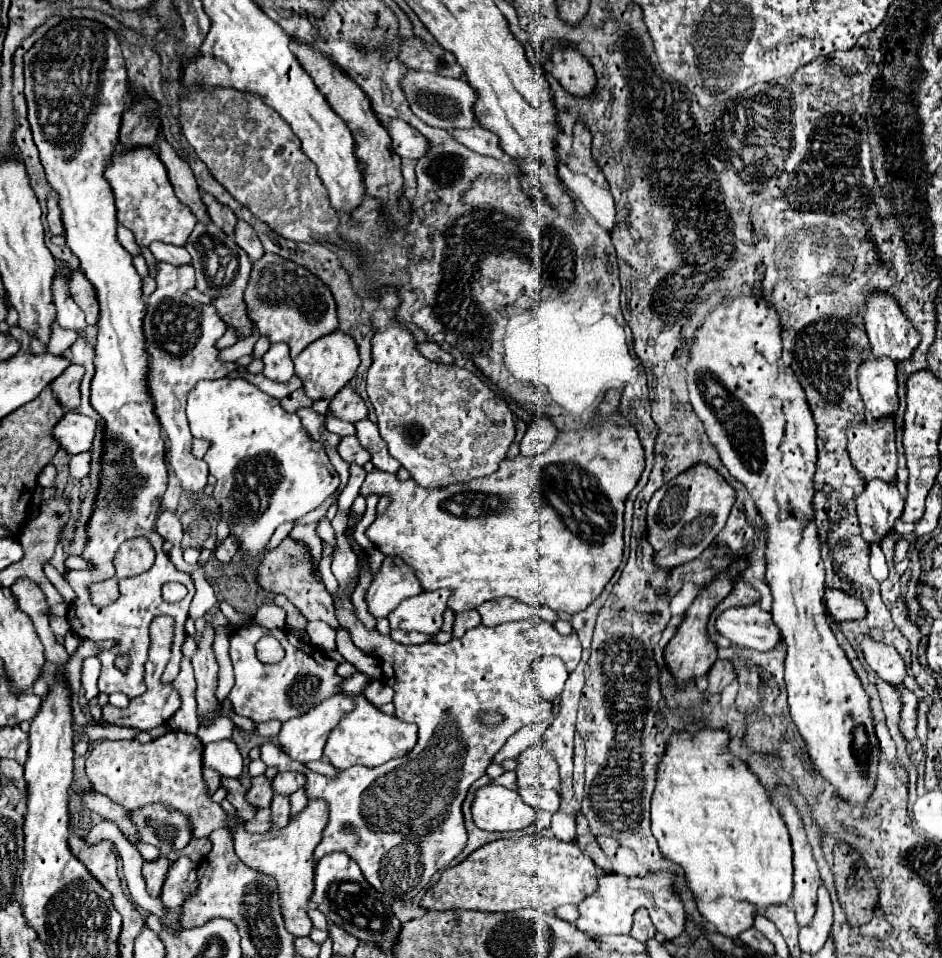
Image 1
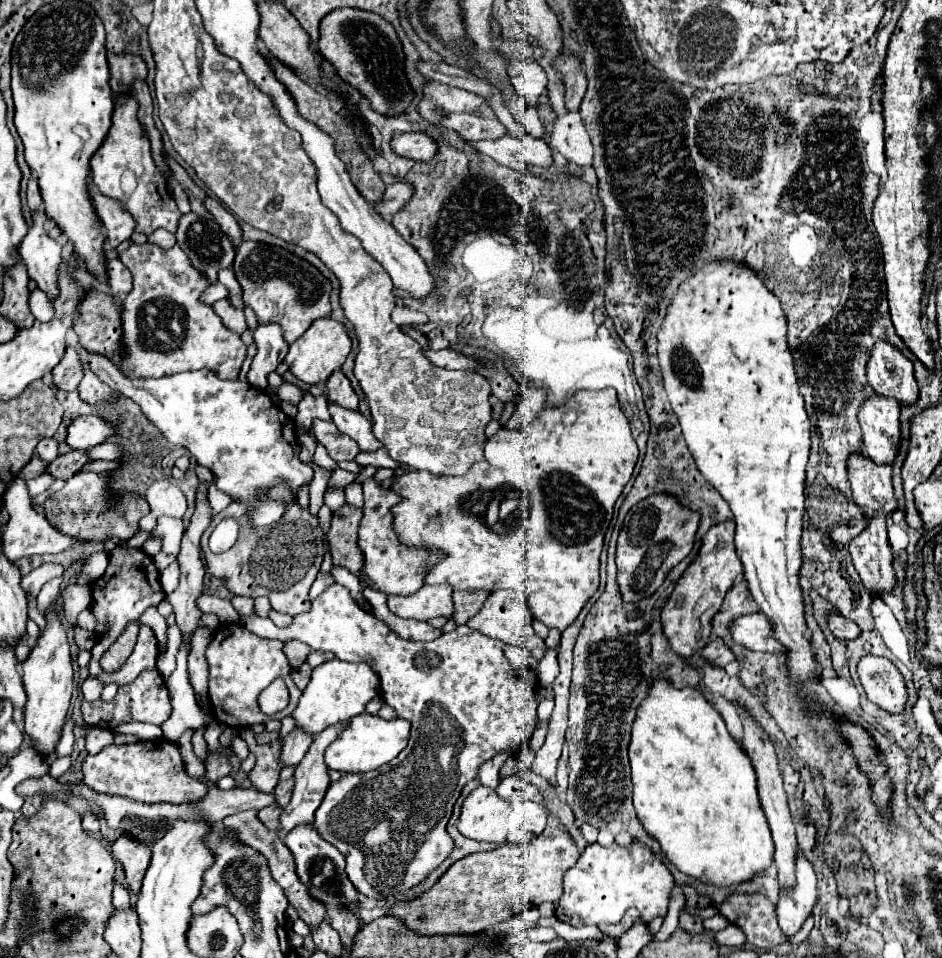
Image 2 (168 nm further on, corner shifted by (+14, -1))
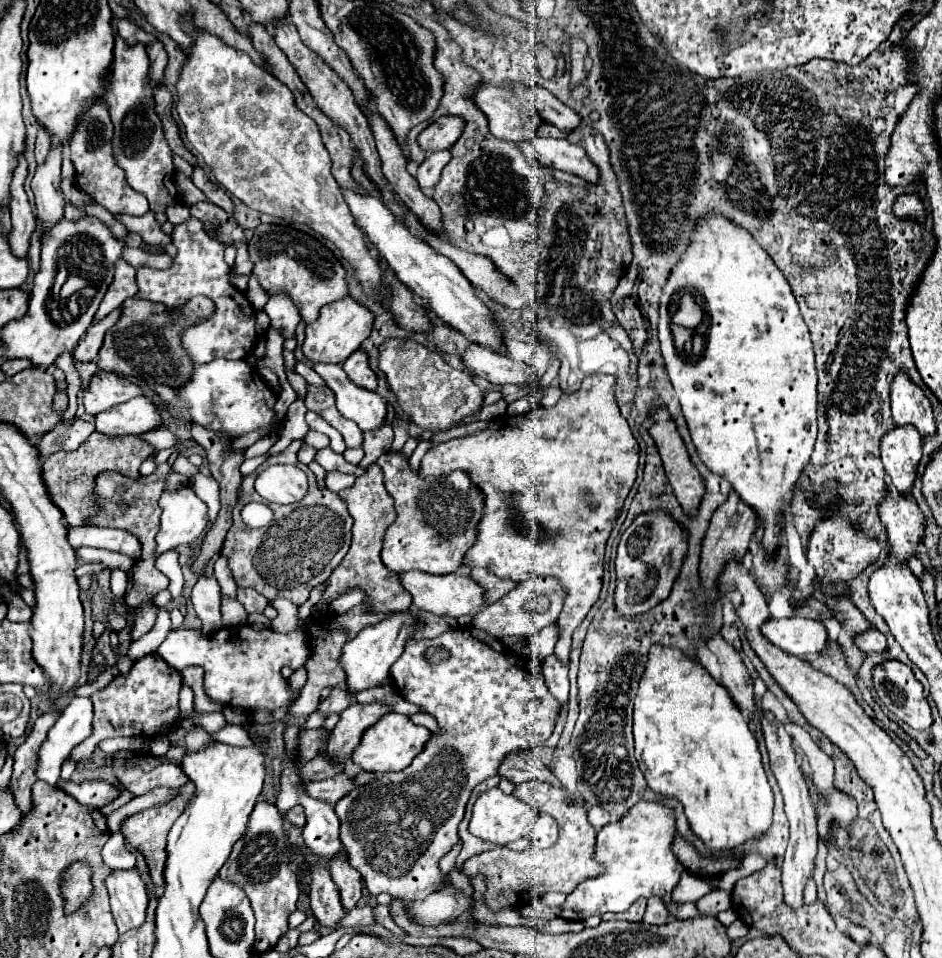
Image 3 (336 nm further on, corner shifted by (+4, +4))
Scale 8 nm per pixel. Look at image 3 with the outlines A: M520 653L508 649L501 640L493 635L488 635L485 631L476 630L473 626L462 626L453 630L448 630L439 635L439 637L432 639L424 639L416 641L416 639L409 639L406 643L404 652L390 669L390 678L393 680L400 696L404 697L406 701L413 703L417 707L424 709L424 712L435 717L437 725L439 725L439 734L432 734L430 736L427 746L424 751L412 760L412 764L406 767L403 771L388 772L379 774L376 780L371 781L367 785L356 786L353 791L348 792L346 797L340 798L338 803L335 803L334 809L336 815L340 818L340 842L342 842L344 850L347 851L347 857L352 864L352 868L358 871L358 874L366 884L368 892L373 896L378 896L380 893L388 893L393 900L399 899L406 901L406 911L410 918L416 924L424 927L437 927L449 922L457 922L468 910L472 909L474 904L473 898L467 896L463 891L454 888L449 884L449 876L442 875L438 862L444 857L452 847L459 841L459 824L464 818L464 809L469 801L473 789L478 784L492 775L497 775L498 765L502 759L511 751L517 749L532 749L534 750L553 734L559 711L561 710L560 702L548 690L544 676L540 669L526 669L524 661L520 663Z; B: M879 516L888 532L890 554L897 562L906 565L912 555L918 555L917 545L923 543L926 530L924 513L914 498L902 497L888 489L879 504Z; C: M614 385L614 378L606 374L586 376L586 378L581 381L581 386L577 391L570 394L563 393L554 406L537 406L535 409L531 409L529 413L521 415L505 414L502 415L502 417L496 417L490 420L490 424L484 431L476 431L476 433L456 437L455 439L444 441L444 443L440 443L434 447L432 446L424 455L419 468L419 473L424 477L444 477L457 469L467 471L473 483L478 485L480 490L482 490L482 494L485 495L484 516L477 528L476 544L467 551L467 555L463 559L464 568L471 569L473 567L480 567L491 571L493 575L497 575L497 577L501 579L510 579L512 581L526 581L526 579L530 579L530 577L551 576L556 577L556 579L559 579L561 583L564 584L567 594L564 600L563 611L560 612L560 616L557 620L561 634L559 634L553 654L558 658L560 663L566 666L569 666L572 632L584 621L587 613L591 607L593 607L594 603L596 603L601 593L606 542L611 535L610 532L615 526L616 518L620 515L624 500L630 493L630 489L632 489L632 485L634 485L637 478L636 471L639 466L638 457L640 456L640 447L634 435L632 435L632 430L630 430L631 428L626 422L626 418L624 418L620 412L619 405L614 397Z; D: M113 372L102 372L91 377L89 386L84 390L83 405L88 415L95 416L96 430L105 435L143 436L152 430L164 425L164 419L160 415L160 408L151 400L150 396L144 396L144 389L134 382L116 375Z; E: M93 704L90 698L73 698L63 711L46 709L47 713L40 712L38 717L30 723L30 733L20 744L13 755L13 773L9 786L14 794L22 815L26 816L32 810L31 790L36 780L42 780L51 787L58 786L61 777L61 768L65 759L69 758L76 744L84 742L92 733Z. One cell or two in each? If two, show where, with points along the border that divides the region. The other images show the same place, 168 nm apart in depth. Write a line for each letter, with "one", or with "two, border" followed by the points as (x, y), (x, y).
A: one
B: one
C: one
D: two, border (143, 396), (139, 395), (130, 398), (99, 412), (95, 416)
E: two, border (61, 712), (47, 731), (46, 738), (39, 748), (38, 764), (35, 771), (37, 779)

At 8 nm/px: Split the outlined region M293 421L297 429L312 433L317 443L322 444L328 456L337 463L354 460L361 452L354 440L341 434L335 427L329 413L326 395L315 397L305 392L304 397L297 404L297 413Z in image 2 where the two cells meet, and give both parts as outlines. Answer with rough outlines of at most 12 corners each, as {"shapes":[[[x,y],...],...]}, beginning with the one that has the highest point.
{"shapes":[[[305,392],[293,418],[310,431],[316,419],[332,421],[326,395]],[[316,419],[309,432],[337,463],[361,452],[334,421]]]}

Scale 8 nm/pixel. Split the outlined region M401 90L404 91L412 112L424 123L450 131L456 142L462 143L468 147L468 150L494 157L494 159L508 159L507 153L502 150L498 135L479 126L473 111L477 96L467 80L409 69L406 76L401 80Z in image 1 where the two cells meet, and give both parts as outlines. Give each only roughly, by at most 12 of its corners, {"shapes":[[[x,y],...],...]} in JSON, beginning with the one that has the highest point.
{"shapes":[[[409,69],[401,80],[412,112],[452,131],[479,126],[465,79]],[[477,126],[454,129],[457,143],[494,159],[508,159],[500,138]]]}

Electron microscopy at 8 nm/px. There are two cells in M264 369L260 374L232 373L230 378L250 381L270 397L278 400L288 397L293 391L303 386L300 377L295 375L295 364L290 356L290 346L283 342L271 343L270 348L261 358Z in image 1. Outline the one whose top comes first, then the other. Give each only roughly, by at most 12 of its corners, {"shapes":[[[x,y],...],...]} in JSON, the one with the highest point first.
{"shapes":[[[271,343],[261,359],[267,379],[285,382],[295,375],[286,343]],[[232,373],[230,378],[250,381],[270,397],[288,397],[303,386],[300,377],[275,382],[263,373]]]}

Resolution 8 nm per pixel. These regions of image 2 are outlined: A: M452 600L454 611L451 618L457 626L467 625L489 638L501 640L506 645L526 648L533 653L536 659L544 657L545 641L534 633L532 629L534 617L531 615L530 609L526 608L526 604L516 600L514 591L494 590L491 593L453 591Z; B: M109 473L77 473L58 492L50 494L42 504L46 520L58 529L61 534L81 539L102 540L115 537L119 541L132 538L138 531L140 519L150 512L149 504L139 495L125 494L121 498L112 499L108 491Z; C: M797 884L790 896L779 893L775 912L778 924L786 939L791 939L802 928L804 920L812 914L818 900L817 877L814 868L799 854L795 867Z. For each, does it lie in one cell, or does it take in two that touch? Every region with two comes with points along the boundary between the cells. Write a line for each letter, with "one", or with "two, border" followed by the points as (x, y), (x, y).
A: two, border (489, 593), (479, 609), (467, 624)
B: one
C: one

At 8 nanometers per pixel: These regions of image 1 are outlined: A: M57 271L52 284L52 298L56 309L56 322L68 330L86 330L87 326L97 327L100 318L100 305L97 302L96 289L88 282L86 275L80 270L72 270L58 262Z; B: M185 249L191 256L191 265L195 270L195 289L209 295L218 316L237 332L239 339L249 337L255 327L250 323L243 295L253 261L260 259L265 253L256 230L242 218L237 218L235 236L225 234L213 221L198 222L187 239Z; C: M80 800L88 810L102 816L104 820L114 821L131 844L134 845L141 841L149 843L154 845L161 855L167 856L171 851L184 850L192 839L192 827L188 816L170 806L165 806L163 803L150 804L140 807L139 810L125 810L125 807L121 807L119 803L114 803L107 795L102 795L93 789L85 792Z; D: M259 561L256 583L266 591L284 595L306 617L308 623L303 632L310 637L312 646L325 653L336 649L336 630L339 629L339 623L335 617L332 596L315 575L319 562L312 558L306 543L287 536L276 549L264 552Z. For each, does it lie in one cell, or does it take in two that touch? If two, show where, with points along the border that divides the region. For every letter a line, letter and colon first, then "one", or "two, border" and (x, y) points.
A: two, border (71, 269), (67, 281), (69, 294), (83, 313), (87, 325)
B: two, border (235, 236), (234, 241), (252, 262)
C: two, border (129, 810), (130, 821), (141, 840)
D: two, border (308, 621), (318, 619), (327, 622), (335, 630)

